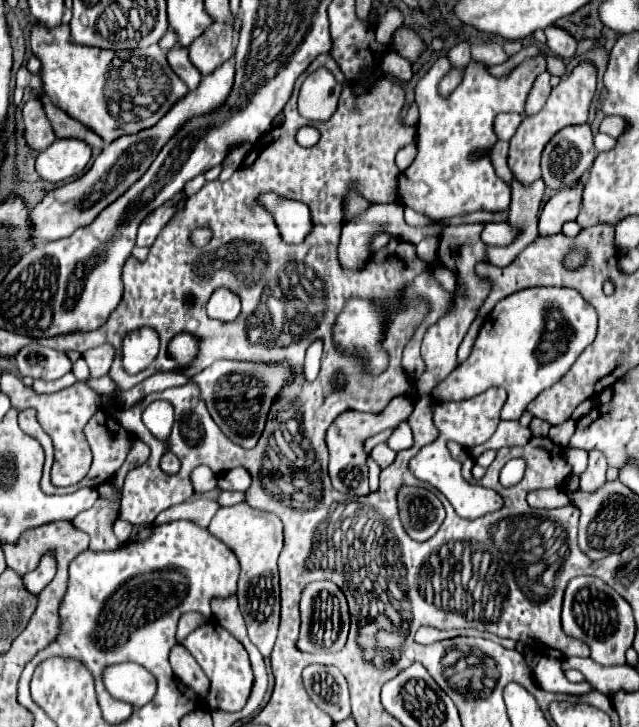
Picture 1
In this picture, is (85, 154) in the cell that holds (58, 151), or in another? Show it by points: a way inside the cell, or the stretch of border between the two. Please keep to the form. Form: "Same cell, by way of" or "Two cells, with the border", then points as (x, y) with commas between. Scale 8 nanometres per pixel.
Same cell, by way of (58, 154)

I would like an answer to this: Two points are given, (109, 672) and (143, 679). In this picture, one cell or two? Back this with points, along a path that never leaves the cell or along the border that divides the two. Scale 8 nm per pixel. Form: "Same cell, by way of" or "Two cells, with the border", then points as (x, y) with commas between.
Same cell, by way of (126, 678)

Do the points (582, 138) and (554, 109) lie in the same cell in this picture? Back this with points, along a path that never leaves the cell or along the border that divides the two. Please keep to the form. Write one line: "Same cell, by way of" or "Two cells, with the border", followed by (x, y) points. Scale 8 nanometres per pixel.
Two cells, with the border (542, 179), (540, 159), (547, 142), (565, 126), (587, 123)

